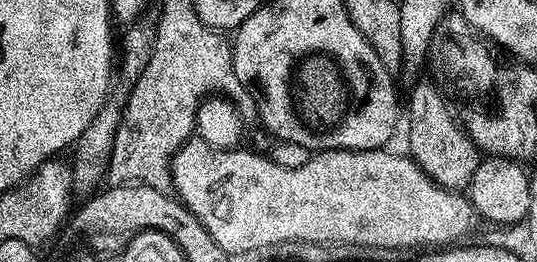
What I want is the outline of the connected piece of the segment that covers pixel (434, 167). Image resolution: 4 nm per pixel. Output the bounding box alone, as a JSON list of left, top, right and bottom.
[405,80,481,190]

